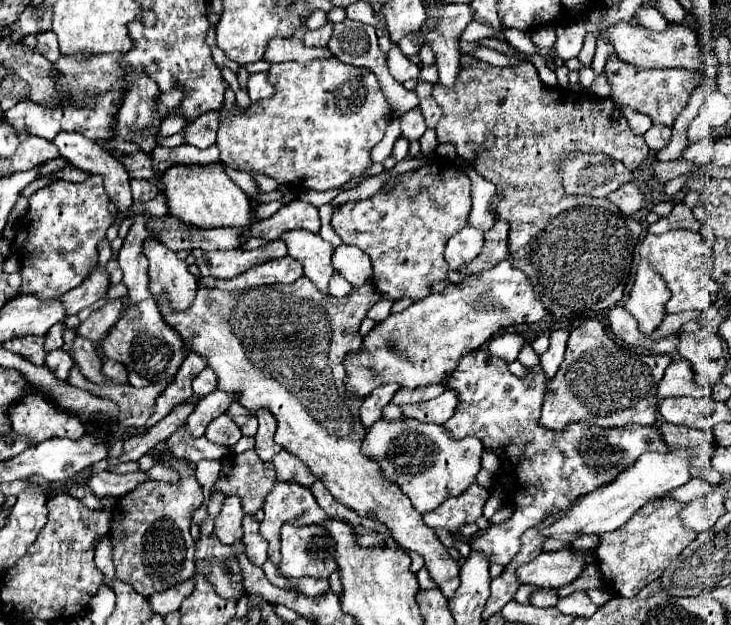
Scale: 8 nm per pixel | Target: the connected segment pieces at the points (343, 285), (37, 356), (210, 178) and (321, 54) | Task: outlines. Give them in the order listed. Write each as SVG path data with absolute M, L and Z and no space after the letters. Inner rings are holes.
M336 274L329 282L329 293L335 297L344 297L351 293L352 285L340 274Z
M15 337L11 341L5 341L1 347L25 357L33 365L45 365L47 353L43 351L43 337Z
M221 163L209 165L173 165L163 173L163 191L169 195L169 213L181 221L197 227L249 227L251 225L251 199L239 185L225 173Z
M275 37L269 41L267 45L267 53L265 59L271 63L281 63L281 61L297 61L297 63L309 63L315 59L329 59L333 57L333 53L329 53L329 49L317 49L317 47L307 47L303 45L303 41L289 37Z

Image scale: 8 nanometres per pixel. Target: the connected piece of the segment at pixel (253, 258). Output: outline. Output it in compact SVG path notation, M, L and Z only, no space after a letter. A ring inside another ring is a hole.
M281 239L269 241L267 245L255 249L255 251L211 251L203 253L195 263L201 271L201 275L211 275L219 279L233 279L253 265L261 265L265 261L285 257L287 249Z

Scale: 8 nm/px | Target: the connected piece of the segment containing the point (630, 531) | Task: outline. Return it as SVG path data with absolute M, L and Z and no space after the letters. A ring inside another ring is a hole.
M675 499L651 501L649 505L643 505L643 509L637 511L637 515L633 515L621 529L601 535L601 545L595 549L595 555L603 579L613 589L613 593L627 599L635 597L645 585L659 579L671 561L693 543L697 535L695 531L683 527L679 511L681 503Z

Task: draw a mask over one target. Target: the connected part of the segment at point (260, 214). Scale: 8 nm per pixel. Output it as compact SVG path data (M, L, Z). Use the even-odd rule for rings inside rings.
M273 201L273 203L257 203L257 205L255 205L253 219L265 219L265 217L271 217L279 207L281 207L279 201Z

